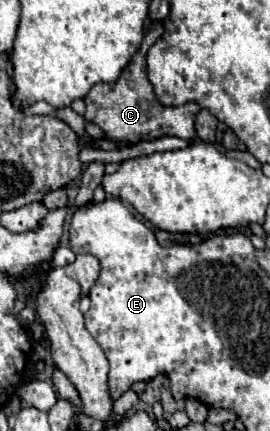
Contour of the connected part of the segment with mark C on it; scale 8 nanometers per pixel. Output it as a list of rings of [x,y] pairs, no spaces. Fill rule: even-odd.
[[[154,21],[152,27],[148,29],[148,33],[144,35],[140,49],[134,53],[132,61],[122,71],[118,81],[94,85],[84,99],[86,101],[84,119],[88,123],[98,125],[108,135],[108,139],[112,139],[112,141],[138,143],[138,141],[154,141],[154,139],[164,137],[164,135],[172,135],[172,137],[180,137],[180,139],[190,141],[190,137],[192,139],[196,137],[194,119],[196,119],[196,113],[200,111],[200,105],[198,103],[186,103],[186,105],[180,105],[180,107],[166,107],[166,105],[156,101],[152,83],[148,81],[146,51],[150,49],[150,45],[160,35],[162,35],[162,23]]]

